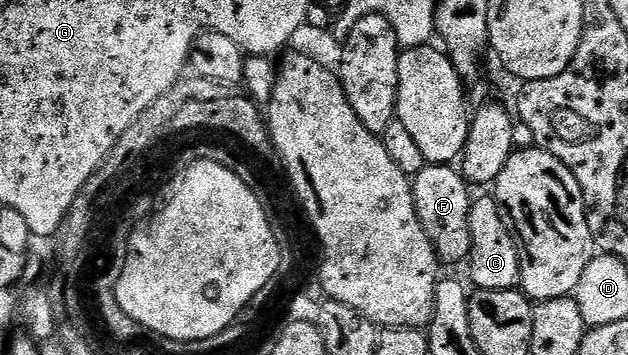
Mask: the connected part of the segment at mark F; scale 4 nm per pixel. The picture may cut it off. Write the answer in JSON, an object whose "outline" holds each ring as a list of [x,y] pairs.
{"outline":[[[426,164],[412,180],[413,200],[417,219],[424,227],[436,250],[437,258],[446,266],[464,262],[471,249],[469,215],[472,196],[469,185],[460,170],[450,164]]]}

